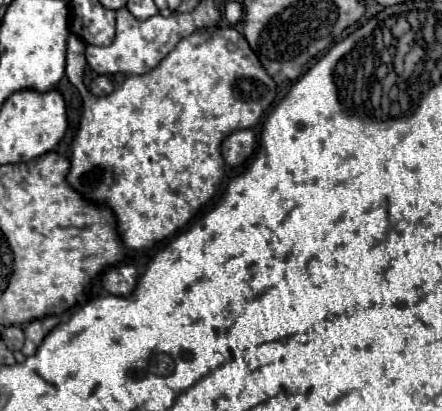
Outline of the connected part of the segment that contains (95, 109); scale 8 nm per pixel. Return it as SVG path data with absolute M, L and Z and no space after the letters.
M232 26L196 30L188 38L182 38L154 70L140 76L128 76L120 88L100 98L92 95L83 83L86 69L84 48L86 44L76 34L68 38L66 76L84 100L80 128L72 144L72 168L68 172L68 182L84 198L92 202L106 202L114 208L118 230L126 248L152 248L156 242L184 228L190 218L216 194L224 174L224 160L220 156L222 140L234 130L258 124L266 108L276 98L276 82L266 74L246 38Z

